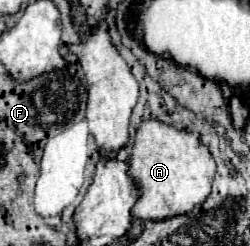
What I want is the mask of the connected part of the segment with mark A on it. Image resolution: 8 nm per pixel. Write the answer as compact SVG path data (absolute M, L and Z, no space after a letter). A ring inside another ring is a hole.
M146 120L138 126L128 164L128 174L138 186L138 202L134 204L132 216L140 220L164 220L200 206L208 198L216 174L216 162L210 150L194 134L158 120Z

